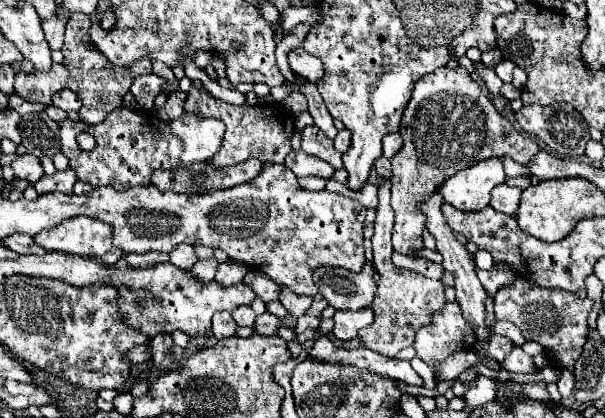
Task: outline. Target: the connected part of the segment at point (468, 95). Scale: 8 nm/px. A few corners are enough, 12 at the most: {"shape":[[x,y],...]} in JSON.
{"shape":[[465,68],[425,74],[391,158],[393,250],[423,250],[419,204],[487,158],[539,146]]}

